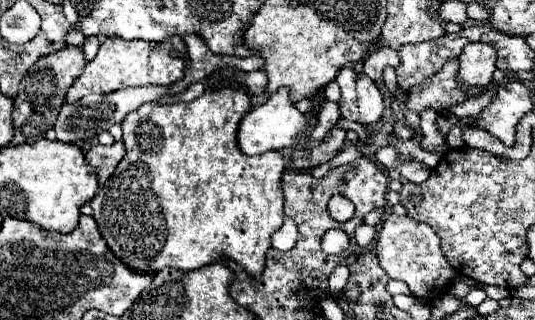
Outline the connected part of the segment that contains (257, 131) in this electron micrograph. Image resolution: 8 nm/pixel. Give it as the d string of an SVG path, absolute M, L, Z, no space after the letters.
M279 87L263 105L251 109L239 125L239 147L247 155L261 155L271 149L285 149L295 147L301 143L311 129L311 119L301 113L295 103L289 99L287 87Z

